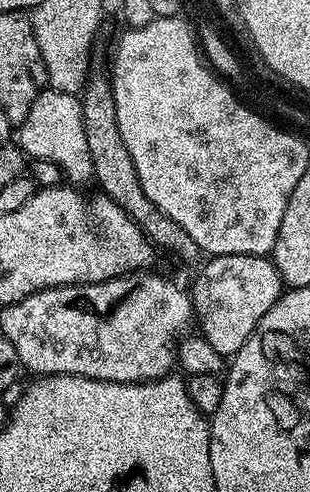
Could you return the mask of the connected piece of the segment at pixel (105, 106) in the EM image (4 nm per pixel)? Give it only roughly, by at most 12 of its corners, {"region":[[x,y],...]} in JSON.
{"region":[[91,77],[80,101],[94,178],[155,247],[200,257],[140,187],[116,121],[111,81]]}

